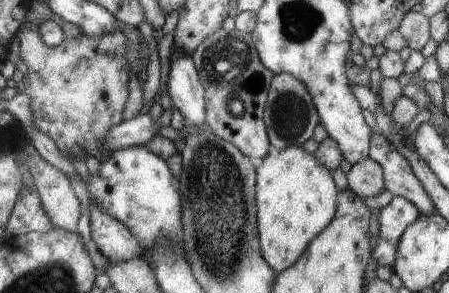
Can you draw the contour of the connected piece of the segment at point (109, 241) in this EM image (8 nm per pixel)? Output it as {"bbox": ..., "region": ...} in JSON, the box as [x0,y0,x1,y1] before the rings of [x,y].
{"bbox":[89,202,140,263],"region":[[[95,202],[89,209],[90,237],[105,258],[111,263],[122,263],[140,256],[138,241],[126,225],[102,211]]]}

